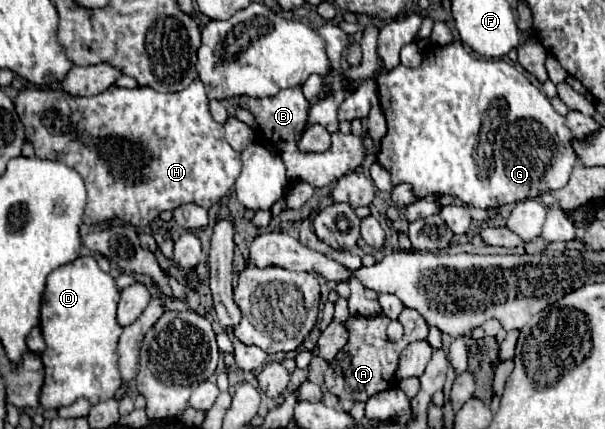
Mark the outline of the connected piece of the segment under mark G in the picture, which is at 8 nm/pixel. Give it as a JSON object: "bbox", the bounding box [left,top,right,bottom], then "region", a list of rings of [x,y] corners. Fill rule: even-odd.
{"bbox":[378,42,576,208],"region":[[[454,42],[450,46],[432,46],[424,52],[424,62],[418,68],[406,68],[398,66],[390,70],[388,74],[378,74],[378,94],[380,94],[380,104],[388,120],[388,134],[380,142],[380,152],[378,152],[378,164],[384,166],[392,174],[392,182],[410,182],[414,186],[414,192],[418,196],[428,196],[428,194],[450,194],[454,198],[460,198],[466,206],[474,208],[492,208],[492,206],[504,206],[512,204],[518,200],[534,198],[534,194],[542,194],[548,190],[560,190],[568,184],[570,172],[576,162],[576,152],[572,148],[572,132],[564,124],[564,116],[560,116],[550,100],[530,82],[527,74],[518,70],[512,62],[505,60],[486,60],[470,54],[462,42]]]}

